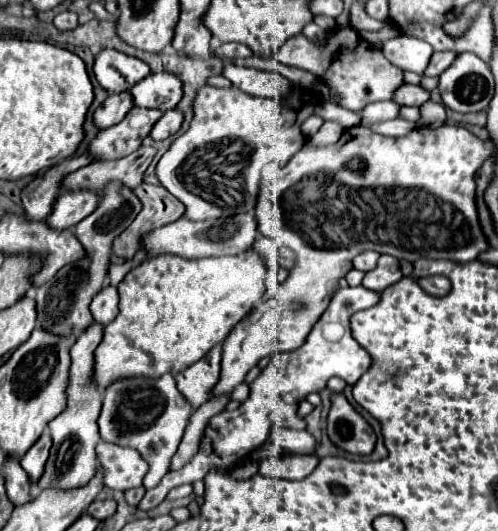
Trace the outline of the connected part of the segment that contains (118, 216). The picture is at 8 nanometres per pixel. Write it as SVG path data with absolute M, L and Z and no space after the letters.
M109 182L105 188L105 196L99 202L97 210L89 214L85 220L81 220L75 228L75 236L87 250L87 256L79 262L75 262L71 268L61 268L53 280L41 284L35 288L35 310L37 310L37 324L55 336L67 336L69 332L83 332L93 324L89 304L91 298L107 284L107 266L109 258L113 254L111 244L113 240L133 222L133 218L139 214L141 202L135 196L135 192L121 184L121 182Z

